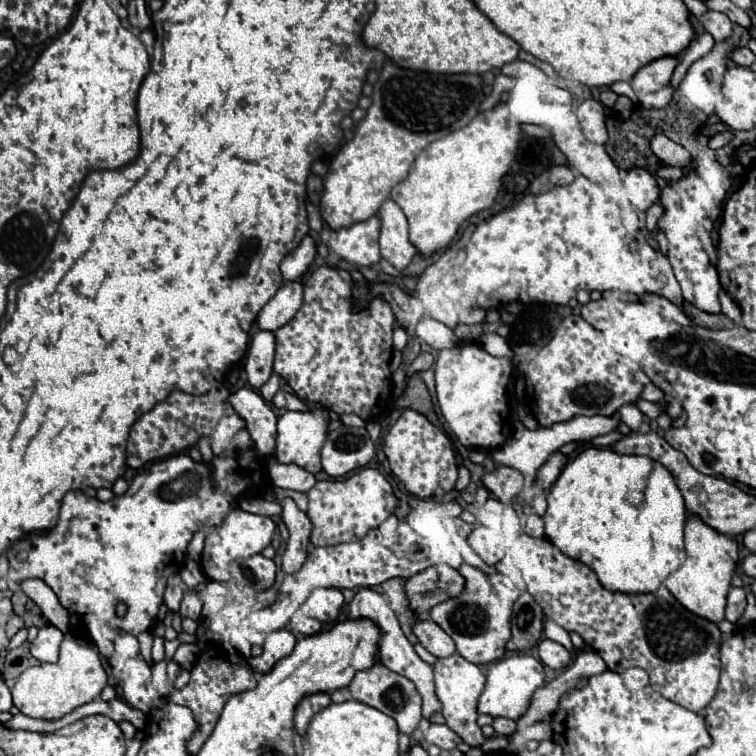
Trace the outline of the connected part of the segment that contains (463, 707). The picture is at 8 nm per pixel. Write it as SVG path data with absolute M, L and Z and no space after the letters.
M454 653L450 657L438 659L436 665L434 665L434 673L436 673L436 695L442 703L442 715L446 719L446 725L452 731L456 731L464 739L464 743L468 743L472 747L480 747L484 753L504 751L508 747L508 739L504 739L504 737L484 739L480 725L476 723L476 717L478 717L476 703L478 703L478 697L484 689L484 673L480 671L480 667L466 661L462 655Z

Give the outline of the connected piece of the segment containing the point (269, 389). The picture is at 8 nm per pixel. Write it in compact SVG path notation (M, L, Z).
M274 373L262 387L260 387L260 395L264 398L265 401L270 402L274 395L276 395L276 391L280 389L280 377Z

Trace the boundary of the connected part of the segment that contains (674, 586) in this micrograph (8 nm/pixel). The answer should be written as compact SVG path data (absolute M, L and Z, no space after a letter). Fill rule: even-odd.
M698 515L688 517L684 527L684 543L688 557L684 565L664 581L664 585L688 611L694 611L694 615L702 615L704 619L720 623L724 619L726 595L730 589L732 573L738 563L738 543L732 537L714 531Z

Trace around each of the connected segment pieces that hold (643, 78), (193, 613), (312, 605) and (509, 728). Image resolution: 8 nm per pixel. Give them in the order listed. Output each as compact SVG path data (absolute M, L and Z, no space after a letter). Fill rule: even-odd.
M662 57L662 59L656 59L656 61L644 65L632 77L632 81L630 81L632 89L636 93L650 93L650 91L654 91L658 87L664 87L670 81L676 63L678 63L676 57ZM668 67L670 67L670 71L668 71Z
M186 591L184 593L184 599L180 603L180 611L178 611L182 617L190 617L190 619L200 619L200 613L202 613L202 601L200 597L194 593L194 591Z
M328 587L328 589L314 589L306 603L300 607L302 615L314 617L322 623L336 623L340 607L344 605L344 596L340 589Z
M496 717L494 719L494 723L492 723L492 727L494 727L494 731L498 733L498 735L512 735L514 731L516 731L516 721L512 721L512 719L504 719L504 717Z

